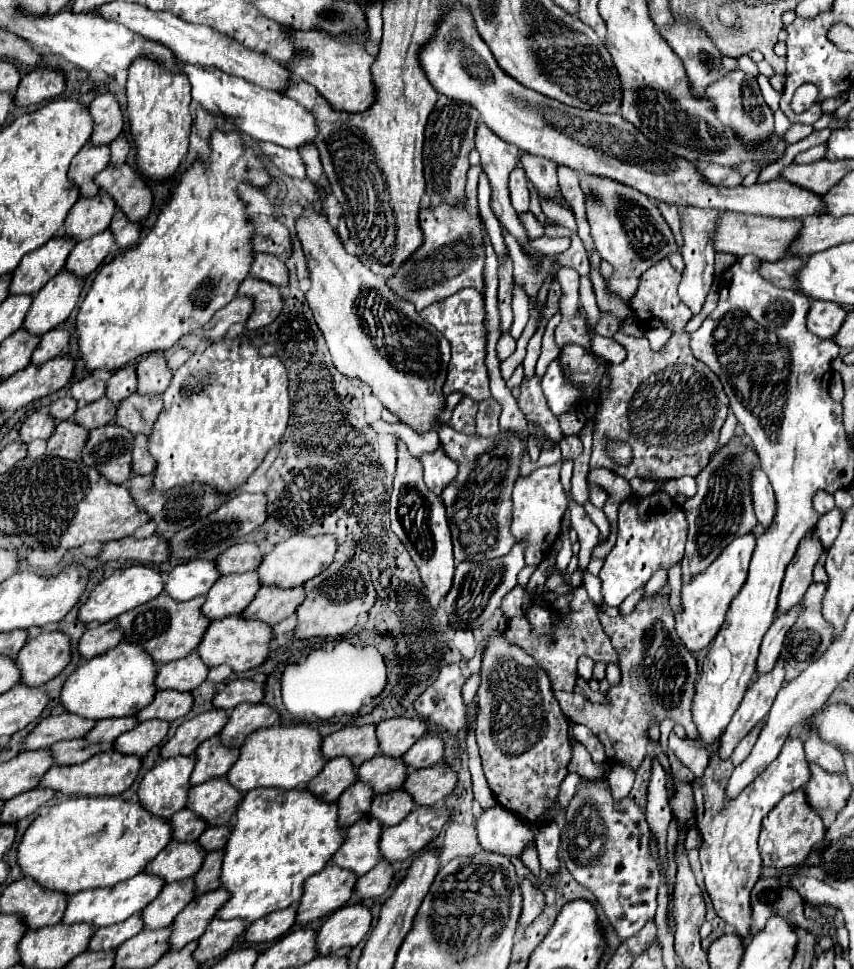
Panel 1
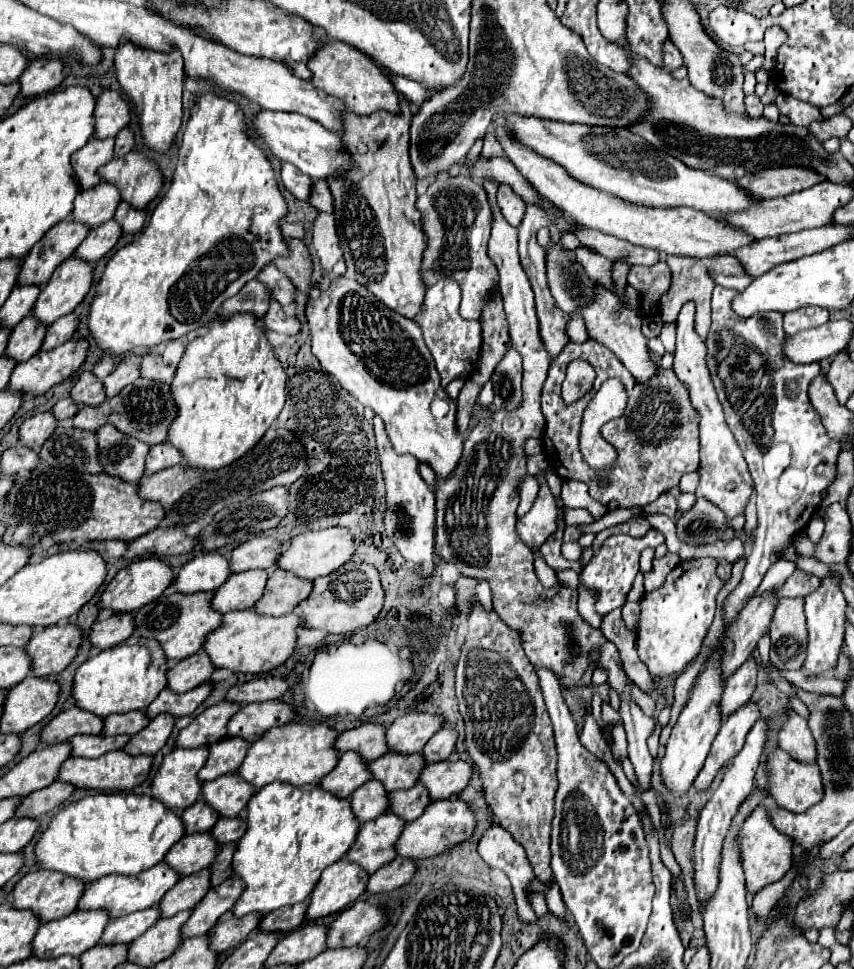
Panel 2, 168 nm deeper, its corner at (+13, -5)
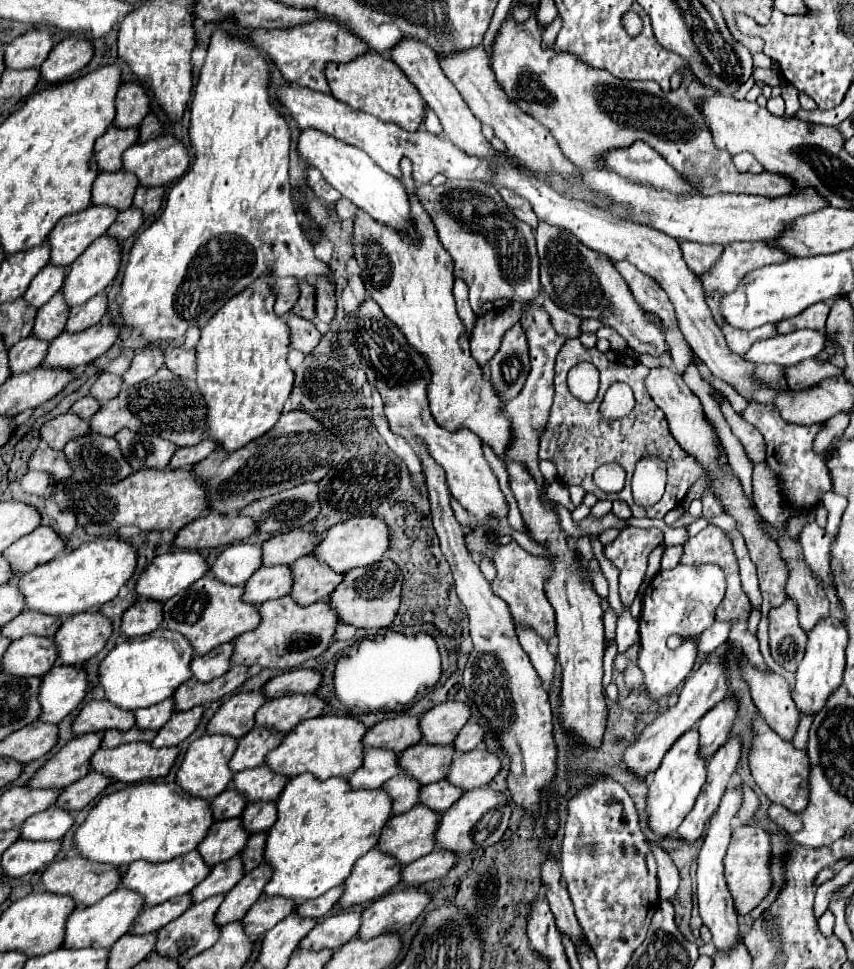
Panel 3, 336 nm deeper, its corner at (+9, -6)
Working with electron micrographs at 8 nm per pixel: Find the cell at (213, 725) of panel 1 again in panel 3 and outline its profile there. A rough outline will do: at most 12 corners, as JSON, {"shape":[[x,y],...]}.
{"shape":[[234,693],[208,723],[208,733],[240,739],[268,697]]}

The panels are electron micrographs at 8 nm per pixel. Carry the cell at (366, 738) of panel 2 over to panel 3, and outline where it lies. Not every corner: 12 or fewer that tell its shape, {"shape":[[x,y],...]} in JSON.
{"shape":[[420,717],[384,719],[364,737],[366,747],[402,753],[420,741]]}

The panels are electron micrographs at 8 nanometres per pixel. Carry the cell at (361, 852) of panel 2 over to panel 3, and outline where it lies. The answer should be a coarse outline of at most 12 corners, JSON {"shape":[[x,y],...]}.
{"shape":[[416,805],[392,817],[378,849],[402,865],[434,849],[440,815]]}

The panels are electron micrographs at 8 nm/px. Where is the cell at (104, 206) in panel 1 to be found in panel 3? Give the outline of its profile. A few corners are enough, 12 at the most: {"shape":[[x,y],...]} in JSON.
{"shape":[[102,171],[92,203],[124,211],[138,187],[136,175]]}

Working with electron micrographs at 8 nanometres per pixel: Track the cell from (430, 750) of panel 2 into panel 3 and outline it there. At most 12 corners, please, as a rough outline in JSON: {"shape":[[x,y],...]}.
{"shape":[[478,723],[466,727],[454,739],[456,751],[472,751],[486,733]]}

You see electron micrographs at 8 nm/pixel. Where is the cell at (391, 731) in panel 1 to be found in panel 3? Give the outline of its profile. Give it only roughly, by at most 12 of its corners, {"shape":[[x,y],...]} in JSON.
{"shape":[[464,701],[422,715],[422,739],[450,745],[468,719]]}

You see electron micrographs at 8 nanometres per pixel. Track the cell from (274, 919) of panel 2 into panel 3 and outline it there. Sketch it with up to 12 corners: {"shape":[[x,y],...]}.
{"shape":[[344,885],[332,887],[296,909],[302,917],[322,919],[340,901]]}

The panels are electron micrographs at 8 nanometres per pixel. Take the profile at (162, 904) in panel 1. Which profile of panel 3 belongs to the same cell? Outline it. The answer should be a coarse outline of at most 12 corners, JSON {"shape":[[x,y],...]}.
{"shape":[[240,855],[214,865],[196,889],[194,903],[228,893],[242,877]]}

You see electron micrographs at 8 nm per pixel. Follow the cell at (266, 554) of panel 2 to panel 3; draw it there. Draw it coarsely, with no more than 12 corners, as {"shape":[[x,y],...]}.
{"shape":[[302,529],[262,545],[264,565],[292,565],[320,535]]}

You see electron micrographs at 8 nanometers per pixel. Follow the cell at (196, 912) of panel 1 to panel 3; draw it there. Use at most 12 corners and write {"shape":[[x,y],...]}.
{"shape":[[266,863],[228,891],[216,923],[242,919],[272,877]]}

